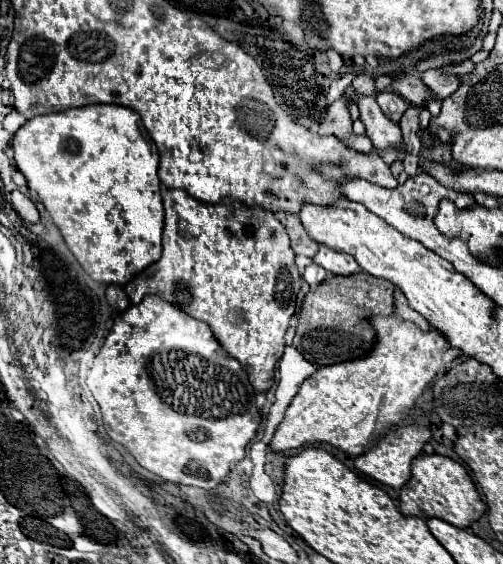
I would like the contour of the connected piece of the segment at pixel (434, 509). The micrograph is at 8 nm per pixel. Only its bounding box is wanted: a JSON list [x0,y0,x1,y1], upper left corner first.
[399,453,485,529]

